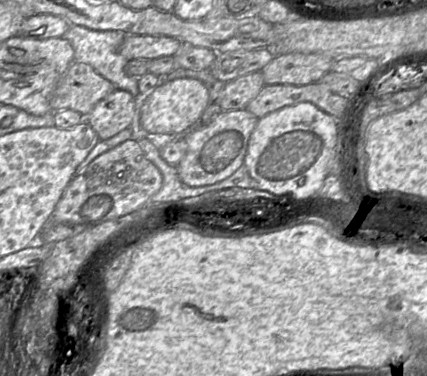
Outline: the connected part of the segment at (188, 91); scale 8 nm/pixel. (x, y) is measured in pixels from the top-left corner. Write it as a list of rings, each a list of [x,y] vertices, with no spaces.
[[[193,78],[163,80],[144,100],[139,123],[143,131],[154,135],[182,135],[192,128],[209,103],[205,85]]]

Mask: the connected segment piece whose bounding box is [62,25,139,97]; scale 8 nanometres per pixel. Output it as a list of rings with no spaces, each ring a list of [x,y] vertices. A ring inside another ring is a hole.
[[[71,25],[62,38],[71,43],[74,49],[74,61],[90,65],[101,76],[109,80],[115,86],[115,89],[125,90],[136,97],[139,95],[138,78],[128,76],[125,73],[125,66],[129,60],[121,54],[121,45],[126,36],[122,31],[99,31],[79,25]]]

